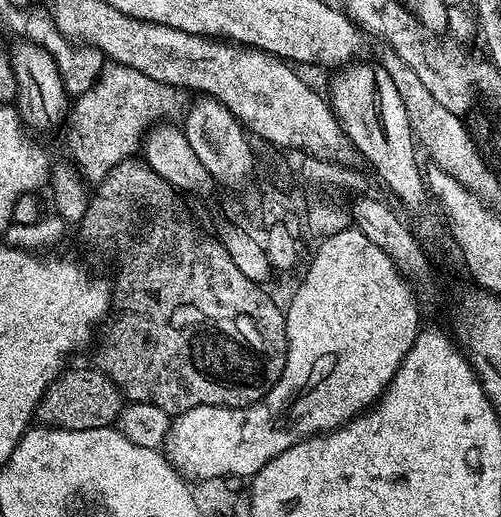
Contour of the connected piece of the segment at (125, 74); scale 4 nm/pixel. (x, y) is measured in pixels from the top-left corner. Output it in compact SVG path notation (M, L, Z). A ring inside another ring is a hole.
M104 66L99 72L98 81L87 92L77 96L65 119L67 139L71 142L71 155L75 158L74 166L78 174L88 184L98 185L117 164L123 159L132 158L140 150L144 135L152 125L159 123L164 117L171 117L169 115L179 107L179 95L176 88L153 81L128 67Z

